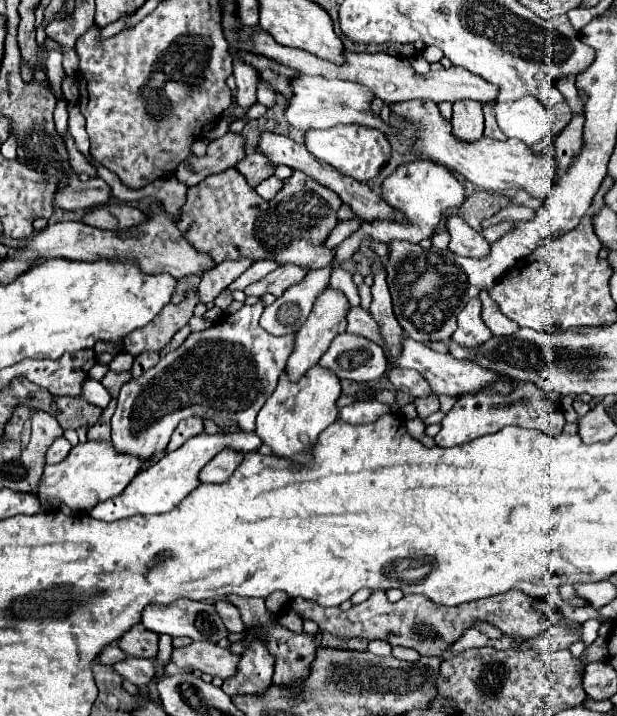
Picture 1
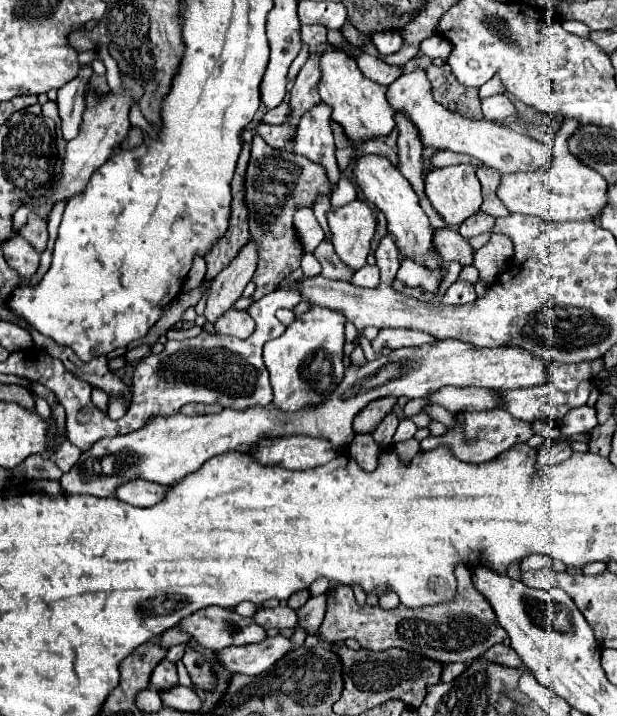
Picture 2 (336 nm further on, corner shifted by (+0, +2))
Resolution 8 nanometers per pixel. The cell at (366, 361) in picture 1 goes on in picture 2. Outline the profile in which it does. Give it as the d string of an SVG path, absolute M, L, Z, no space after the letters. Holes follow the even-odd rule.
M382 329L376 339L372 341L372 349L376 355L380 355L386 347L388 349L400 349L400 347L416 347L416 345L426 345L436 341L432 335L418 333L412 329Z

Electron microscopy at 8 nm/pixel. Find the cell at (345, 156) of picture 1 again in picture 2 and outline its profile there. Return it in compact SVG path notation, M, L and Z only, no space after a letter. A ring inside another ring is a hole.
M382 155L358 157L352 167L352 179L362 189L366 199L372 201L386 215L388 231L390 231L390 235L394 235L396 247L402 255L406 255L422 265L430 265L430 269L442 265L440 257L432 251L432 229L430 229L430 221L428 221L426 213L418 205L418 195L414 193L410 183L406 181L406 177L398 171L398 167L388 157L382 157Z

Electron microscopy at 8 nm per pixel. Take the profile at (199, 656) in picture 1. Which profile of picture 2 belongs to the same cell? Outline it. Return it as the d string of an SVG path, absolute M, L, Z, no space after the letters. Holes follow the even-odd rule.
M274 635L274 637L266 637L260 643L226 647L216 653L216 663L222 665L228 673L258 675L266 671L270 665L274 665L290 649L292 649L290 639L282 635Z

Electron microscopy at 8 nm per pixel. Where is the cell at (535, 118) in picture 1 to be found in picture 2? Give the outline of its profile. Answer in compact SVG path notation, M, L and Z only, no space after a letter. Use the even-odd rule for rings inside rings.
M492 95L488 99L482 99L482 111L484 119L490 121L504 121L510 115L516 115L516 107L506 95Z

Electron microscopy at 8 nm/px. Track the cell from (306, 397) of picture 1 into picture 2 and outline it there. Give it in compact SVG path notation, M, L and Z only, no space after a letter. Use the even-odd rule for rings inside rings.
M312 305L312 309L298 315L298 321L288 325L280 337L264 345L264 363L270 371L270 383L274 389L272 405L282 411L314 409L336 391L344 379L344 323L346 319L342 319L342 315Z

